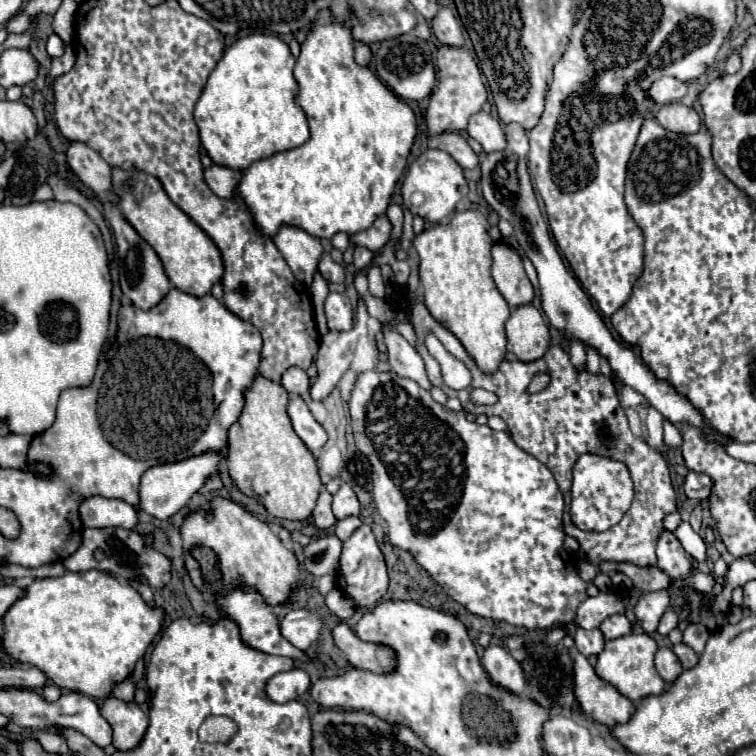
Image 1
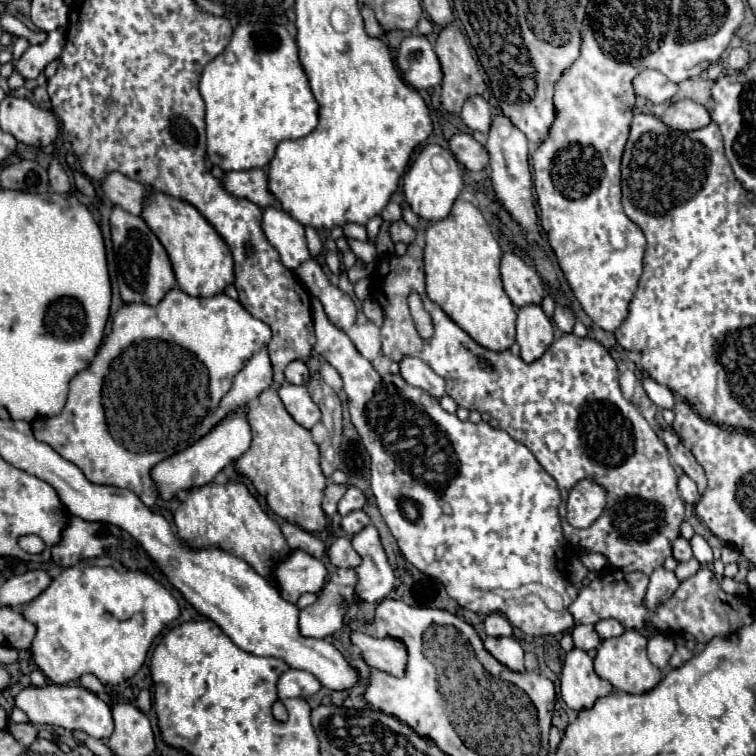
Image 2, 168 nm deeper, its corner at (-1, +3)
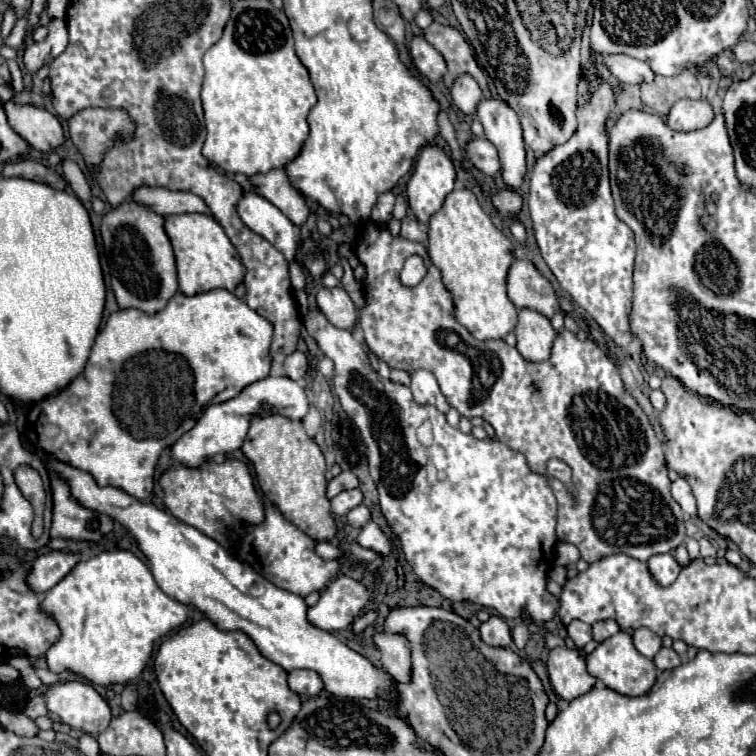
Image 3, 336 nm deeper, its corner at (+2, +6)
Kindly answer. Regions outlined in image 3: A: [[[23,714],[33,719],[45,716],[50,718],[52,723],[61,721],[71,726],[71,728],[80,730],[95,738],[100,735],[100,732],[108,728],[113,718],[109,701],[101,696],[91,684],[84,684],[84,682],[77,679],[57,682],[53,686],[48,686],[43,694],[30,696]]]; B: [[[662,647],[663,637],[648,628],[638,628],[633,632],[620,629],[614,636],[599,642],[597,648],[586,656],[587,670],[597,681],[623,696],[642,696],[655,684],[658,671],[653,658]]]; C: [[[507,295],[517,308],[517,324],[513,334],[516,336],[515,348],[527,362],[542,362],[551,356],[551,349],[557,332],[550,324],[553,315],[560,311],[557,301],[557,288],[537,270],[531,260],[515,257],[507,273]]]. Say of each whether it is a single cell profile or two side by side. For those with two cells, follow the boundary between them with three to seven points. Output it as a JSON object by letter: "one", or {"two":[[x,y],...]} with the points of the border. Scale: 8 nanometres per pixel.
{"A":{"two":[[43,694],[42,698],[45,706],[61,720]]},"B":{"two":[[631,632],[633,645],[652,660]]},"C":{"two":[[517,309],[521,307],[536,309],[549,319]]}}

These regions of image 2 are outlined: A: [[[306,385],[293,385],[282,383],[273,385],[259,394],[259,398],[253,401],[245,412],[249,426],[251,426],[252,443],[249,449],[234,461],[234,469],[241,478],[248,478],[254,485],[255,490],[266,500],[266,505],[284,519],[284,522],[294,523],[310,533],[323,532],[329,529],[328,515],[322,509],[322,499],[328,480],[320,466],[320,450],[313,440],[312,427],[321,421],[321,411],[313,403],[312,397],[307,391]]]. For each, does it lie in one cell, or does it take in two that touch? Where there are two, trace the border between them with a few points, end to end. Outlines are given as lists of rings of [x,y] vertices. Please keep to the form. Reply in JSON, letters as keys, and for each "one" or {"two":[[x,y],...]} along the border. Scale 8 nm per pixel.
{"A":{"two":[[277,386],[276,393],[284,408],[302,426],[309,430]]}}

